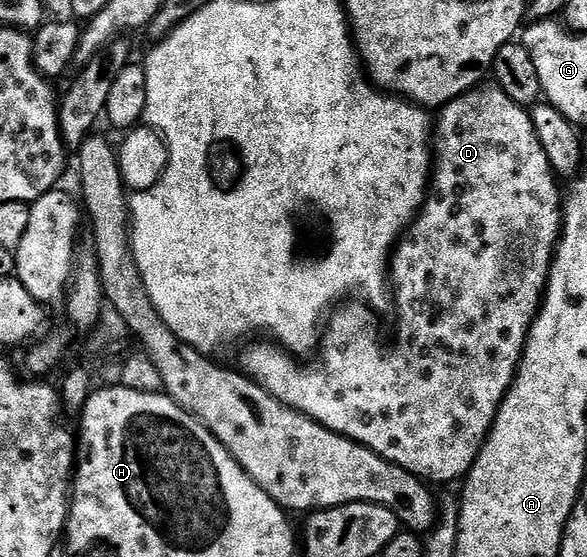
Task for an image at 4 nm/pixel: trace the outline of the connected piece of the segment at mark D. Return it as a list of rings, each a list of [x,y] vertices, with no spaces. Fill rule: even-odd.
[[[485,84],[480,88],[474,88],[467,94],[460,94],[455,100],[451,100],[446,106],[440,107],[438,118],[435,118],[435,125],[431,130],[431,181],[425,196],[425,204],[421,207],[420,214],[413,219],[409,224],[409,229],[401,235],[396,246],[391,251],[391,261],[387,271],[388,281],[391,283],[391,302],[393,298],[393,306],[397,309],[397,331],[393,334],[393,351],[384,350],[381,347],[381,338],[377,335],[377,322],[373,319],[373,314],[368,310],[370,307],[365,304],[357,304],[361,306],[345,306],[332,311],[333,319],[329,322],[329,327],[324,330],[319,338],[319,351],[321,350],[321,366],[297,366],[298,359],[287,353],[280,345],[272,344],[273,346],[249,346],[241,354],[241,366],[239,365],[240,373],[246,378],[250,378],[252,382],[257,382],[271,396],[275,396],[275,400],[279,400],[283,405],[289,406],[293,410],[298,410],[301,414],[305,414],[311,420],[315,420],[323,428],[327,428],[331,432],[335,432],[344,438],[350,438],[351,441],[357,442],[361,446],[366,446],[371,452],[375,452],[379,456],[383,456],[383,460],[387,460],[391,464],[395,464],[399,468],[403,468],[407,472],[411,472],[416,478],[424,480],[426,483],[434,484],[433,482],[457,482],[468,475],[470,468],[475,464],[475,460],[479,456],[479,452],[483,448],[483,444],[487,440],[487,436],[493,427],[495,416],[499,412],[499,408],[505,399],[505,393],[511,388],[513,377],[517,375],[517,366],[521,363],[521,353],[525,350],[525,341],[529,335],[529,329],[535,319],[537,319],[537,311],[541,309],[541,300],[545,297],[545,285],[549,282],[549,266],[553,262],[553,253],[557,251],[557,240],[561,236],[561,219],[563,217],[563,194],[557,185],[558,179],[555,177],[551,164],[547,160],[547,152],[543,152],[543,144],[539,144],[539,136],[535,136],[535,128],[533,122],[529,118],[529,110],[526,107],[515,104],[515,100],[511,100],[511,96],[507,96],[507,92],[503,92],[496,84]]]

